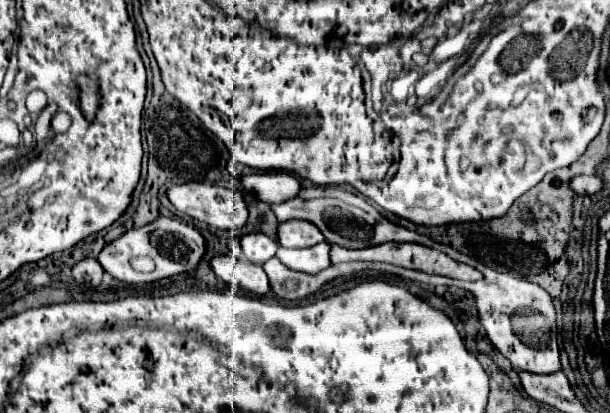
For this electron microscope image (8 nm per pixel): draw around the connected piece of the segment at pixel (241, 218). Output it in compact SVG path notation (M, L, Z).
M187 182L187 184L171 186L167 190L167 198L179 212L189 214L191 218L205 222L209 226L215 226L215 228L223 228L223 230L234 233L239 228L243 228L247 222L247 204L245 204L239 190L211 186L211 184L203 184L203 182Z

